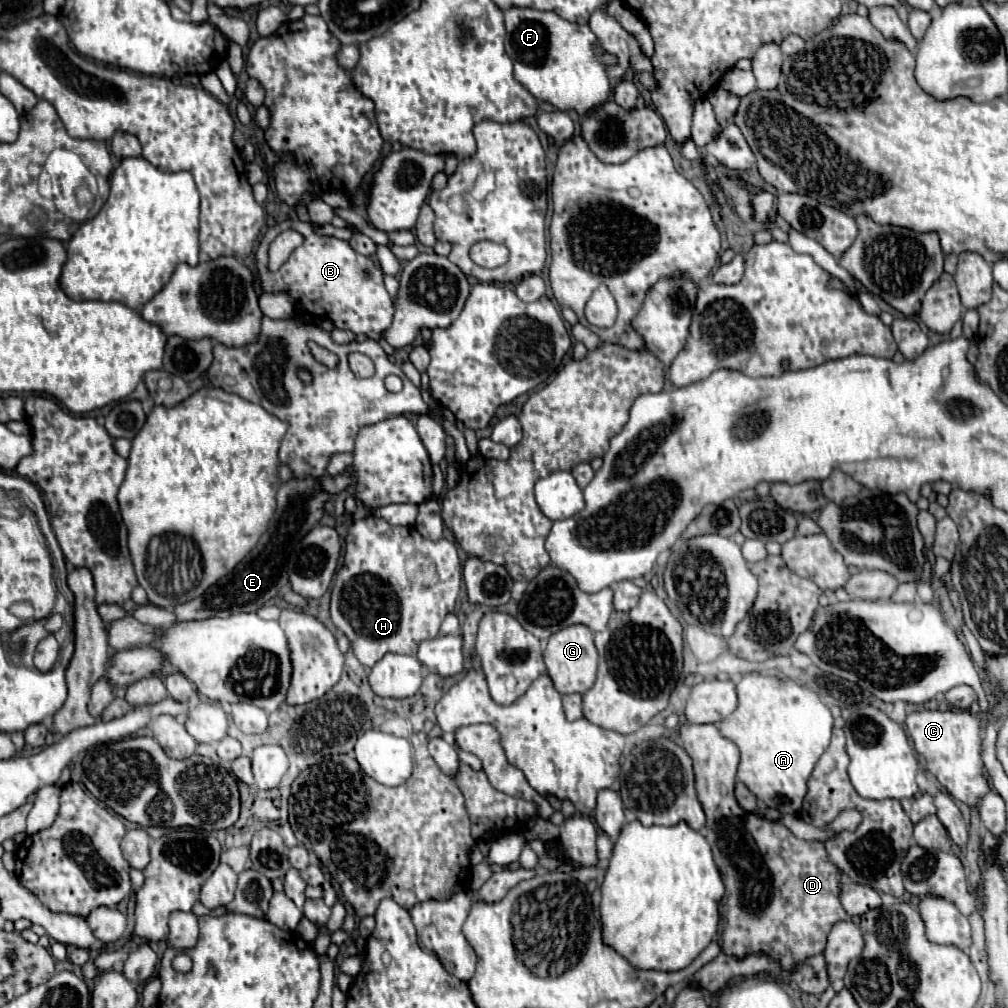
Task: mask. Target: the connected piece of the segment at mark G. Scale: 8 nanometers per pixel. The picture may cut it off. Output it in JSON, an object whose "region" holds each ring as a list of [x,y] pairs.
{"region":[[[571,625],[565,627],[563,631],[557,631],[555,635],[549,637],[547,649],[543,653],[547,673],[555,683],[555,689],[559,693],[585,693],[593,687],[595,683],[595,673],[597,673],[597,649],[593,645],[593,631],[583,625]]]}

